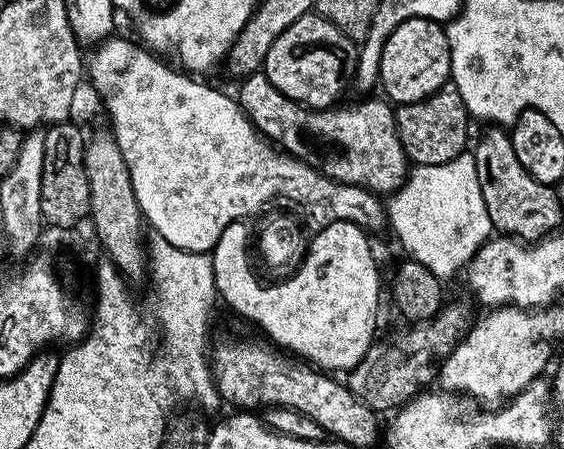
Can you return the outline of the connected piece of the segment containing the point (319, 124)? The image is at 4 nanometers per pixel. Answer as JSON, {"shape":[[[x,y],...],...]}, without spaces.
{"shape":[[[252,73],[249,77],[243,78],[239,82],[240,93],[238,92],[238,100],[241,109],[244,110],[244,114],[251,119],[252,124],[255,125],[256,130],[259,131],[273,146],[279,147],[283,152],[287,153],[289,157],[295,157],[297,161],[306,163],[310,168],[316,169],[324,176],[328,176],[334,181],[338,181],[342,184],[360,185],[364,189],[368,189],[370,192],[377,195],[391,195],[404,184],[404,178],[408,176],[410,172],[410,162],[404,153],[402,143],[398,139],[398,131],[396,130],[396,115],[393,106],[389,104],[387,100],[379,99],[380,101],[368,101],[372,99],[360,99],[357,105],[344,105],[339,107],[333,107],[330,109],[310,109],[306,105],[299,105],[294,99],[290,99],[286,95],[282,95],[282,91],[278,91],[278,87],[274,87],[274,83],[270,83],[270,79],[263,73]]]}

